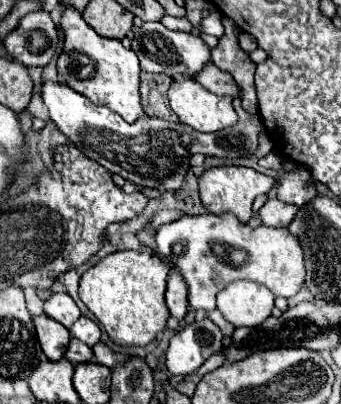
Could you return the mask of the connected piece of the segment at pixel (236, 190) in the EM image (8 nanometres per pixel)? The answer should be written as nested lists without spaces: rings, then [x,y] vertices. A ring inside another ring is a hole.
[[[212,167],[200,177],[200,201],[210,213],[232,211],[242,223],[248,223],[252,217],[252,203],[258,195],[268,193],[274,187],[276,179],[262,175],[248,167]]]

